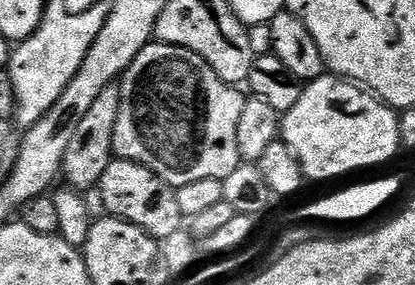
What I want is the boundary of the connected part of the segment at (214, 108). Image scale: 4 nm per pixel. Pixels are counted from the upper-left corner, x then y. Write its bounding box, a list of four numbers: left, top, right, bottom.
[113,44,247,187]

